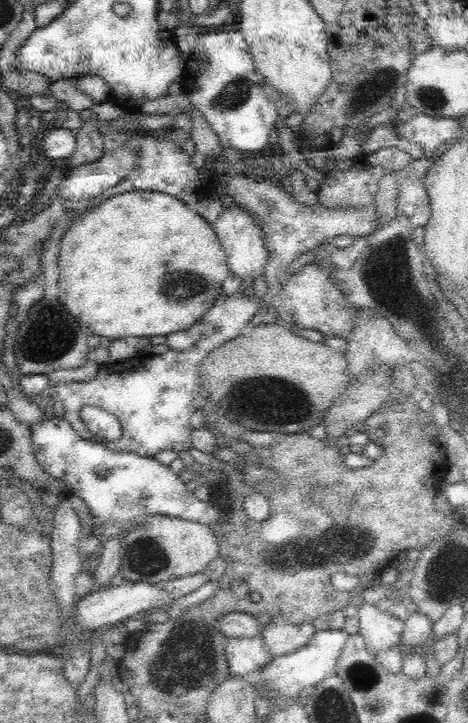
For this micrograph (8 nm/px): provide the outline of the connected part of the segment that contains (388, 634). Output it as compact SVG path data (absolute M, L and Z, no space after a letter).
M368 598L355 616L359 620L359 633L364 639L364 645L372 654L377 656L380 651L399 647L404 621L390 615Z

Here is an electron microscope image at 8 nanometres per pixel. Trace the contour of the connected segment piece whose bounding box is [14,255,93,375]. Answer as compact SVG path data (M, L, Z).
M42 255L43 266L39 274L44 276L44 296L28 311L28 318L19 325L19 332L15 338L14 355L15 364L23 375L46 373L56 368L80 368L88 360L88 355L93 353L88 347L86 330L78 320L67 312L58 298L59 294L59 269L54 258L45 258Z

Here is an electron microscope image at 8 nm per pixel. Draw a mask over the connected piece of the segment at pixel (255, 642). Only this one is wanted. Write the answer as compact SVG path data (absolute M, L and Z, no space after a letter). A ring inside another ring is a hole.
M261 633L248 638L229 639L225 655L229 673L240 677L249 677L251 672L260 670L272 659Z

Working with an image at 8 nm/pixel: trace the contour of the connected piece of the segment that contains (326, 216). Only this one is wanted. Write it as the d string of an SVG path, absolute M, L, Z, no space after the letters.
M226 174L222 182L230 190L230 194L234 196L234 200L240 204L240 207L253 213L267 236L268 256L263 272L266 274L266 282L270 285L278 280L278 276L286 277L284 270L288 268L288 264L296 260L303 252L316 249L320 244L330 242L335 236L350 235L354 238L368 236L378 228L379 220L374 202L368 206L360 206L360 208L353 206L326 208L320 203L306 206L304 203L297 202L282 187L274 186L270 181Z

